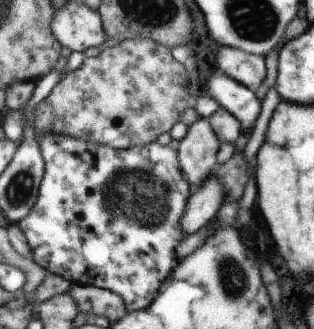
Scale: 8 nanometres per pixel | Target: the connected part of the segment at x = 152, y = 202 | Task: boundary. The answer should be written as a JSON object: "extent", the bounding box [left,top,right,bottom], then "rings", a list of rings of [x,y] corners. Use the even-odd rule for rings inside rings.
{"extent":[16,133,192,313],"rings":[[[45,133],[35,139],[44,159],[40,194],[28,217],[16,223],[25,235],[32,260],[67,283],[116,292],[124,300],[127,313],[151,305],[164,279],[180,265],[175,247],[185,239],[180,219],[192,191],[180,167],[178,152],[156,141],[119,149],[55,133]]]}

